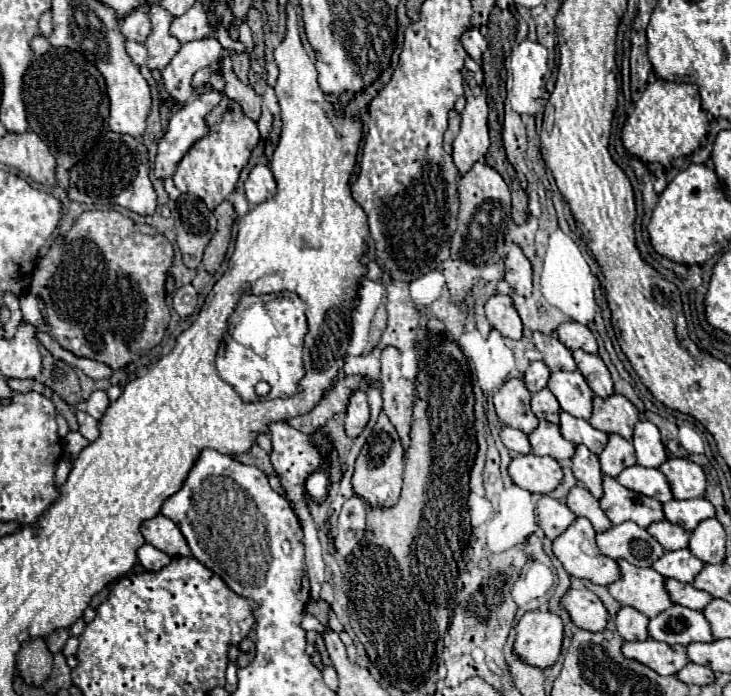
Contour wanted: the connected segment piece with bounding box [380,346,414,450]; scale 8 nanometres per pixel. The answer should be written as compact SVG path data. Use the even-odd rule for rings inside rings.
M388 346L382 352L382 400L384 412L394 424L404 450L410 444L410 428L412 428L412 408L414 408L414 384L402 378L400 372L400 352Z

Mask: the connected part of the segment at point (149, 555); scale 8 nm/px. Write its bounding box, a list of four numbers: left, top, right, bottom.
[138,544,170,570]

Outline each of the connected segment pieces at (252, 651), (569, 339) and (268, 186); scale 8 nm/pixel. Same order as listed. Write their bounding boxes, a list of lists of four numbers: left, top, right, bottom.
[[236,636,256,668],[556,322,598,354],[244,164,276,206]]

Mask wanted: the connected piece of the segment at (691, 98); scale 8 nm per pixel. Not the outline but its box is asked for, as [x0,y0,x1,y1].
[622,80,708,168]

